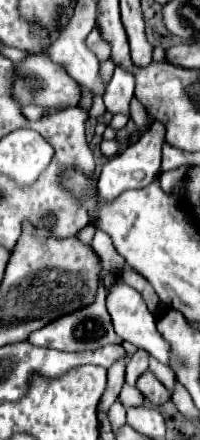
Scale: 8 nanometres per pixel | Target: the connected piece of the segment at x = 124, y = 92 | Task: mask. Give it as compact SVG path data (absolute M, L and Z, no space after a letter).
M115 69L113 79L107 85L107 93L105 93L105 107L111 115L115 113L123 113L129 117L129 105L133 99L133 89L135 89L135 81L131 79L131 73L125 73L125 69Z

